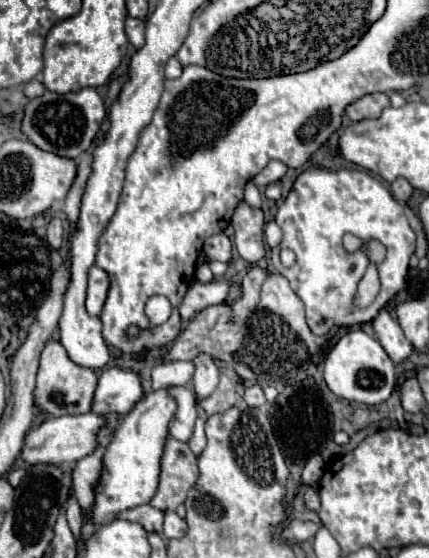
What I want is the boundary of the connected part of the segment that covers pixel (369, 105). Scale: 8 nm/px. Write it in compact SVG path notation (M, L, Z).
M372 93L372 95L366 95L358 101L354 101L348 109L346 109L346 115L358 123L358 121L364 121L364 119L378 119L382 109L390 107L390 99L386 93Z

